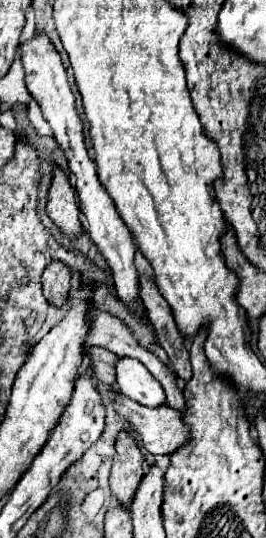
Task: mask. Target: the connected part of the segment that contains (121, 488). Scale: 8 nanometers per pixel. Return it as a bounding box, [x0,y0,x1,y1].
[110,430,144,504]

